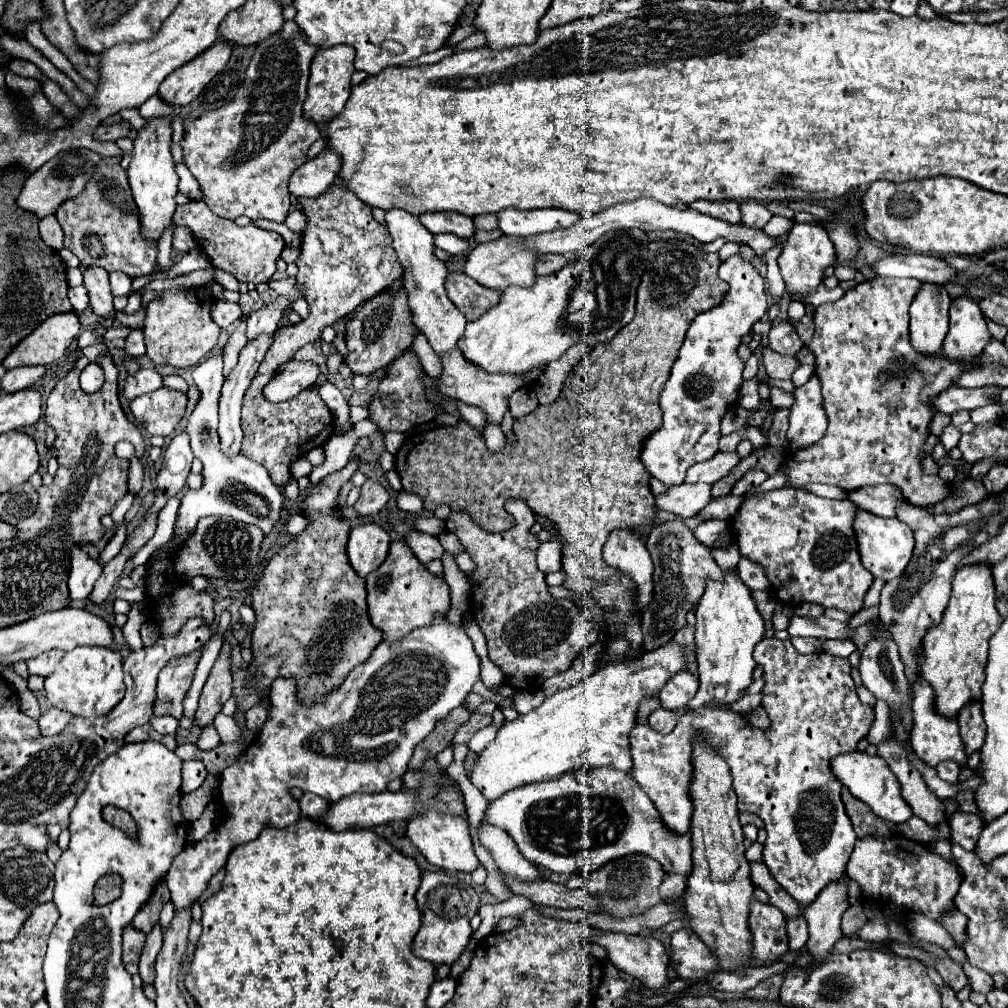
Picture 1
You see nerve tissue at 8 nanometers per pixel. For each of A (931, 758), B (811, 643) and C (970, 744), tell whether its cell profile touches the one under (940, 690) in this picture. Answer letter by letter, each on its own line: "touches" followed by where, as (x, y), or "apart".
A: touches (933, 700)
B: apart
C: touches (965, 706)

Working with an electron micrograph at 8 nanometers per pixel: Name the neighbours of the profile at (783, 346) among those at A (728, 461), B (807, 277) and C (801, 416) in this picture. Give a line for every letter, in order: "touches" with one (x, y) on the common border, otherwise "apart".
A: apart
B: apart
C: apart

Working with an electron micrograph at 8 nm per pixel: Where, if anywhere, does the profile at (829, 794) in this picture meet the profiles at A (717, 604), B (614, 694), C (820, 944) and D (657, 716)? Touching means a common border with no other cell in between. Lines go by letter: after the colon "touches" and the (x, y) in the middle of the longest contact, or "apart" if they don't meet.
A: touches (753, 650)
B: touches (630, 748)
C: touches (823, 888)
D: touches (664, 733)

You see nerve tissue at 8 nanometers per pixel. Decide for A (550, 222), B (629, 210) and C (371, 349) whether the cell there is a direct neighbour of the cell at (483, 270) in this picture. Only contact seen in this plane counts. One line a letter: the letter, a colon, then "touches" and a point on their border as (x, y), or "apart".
A: touches (512, 235)
B: touches (529, 247)
C: apart

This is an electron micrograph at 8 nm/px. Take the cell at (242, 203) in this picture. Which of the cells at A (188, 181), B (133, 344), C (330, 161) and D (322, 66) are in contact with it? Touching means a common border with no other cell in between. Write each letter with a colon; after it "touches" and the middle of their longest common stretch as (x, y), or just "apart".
A: touches (195, 179)
B: apart
C: touches (293, 173)
D: touches (306, 95)

